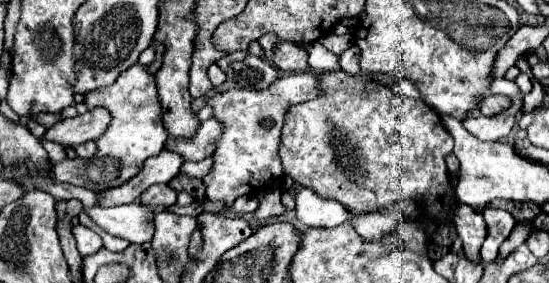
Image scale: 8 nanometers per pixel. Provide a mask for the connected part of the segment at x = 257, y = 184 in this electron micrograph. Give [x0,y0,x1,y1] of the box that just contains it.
[203,71,319,205]

